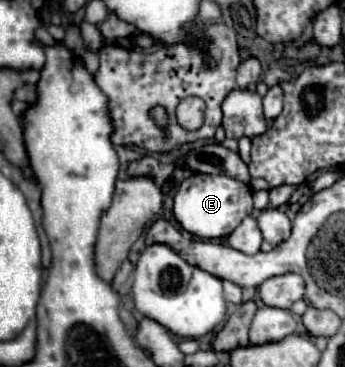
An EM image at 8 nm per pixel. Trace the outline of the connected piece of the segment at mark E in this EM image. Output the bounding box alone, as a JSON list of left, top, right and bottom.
[174,174,252,238]

